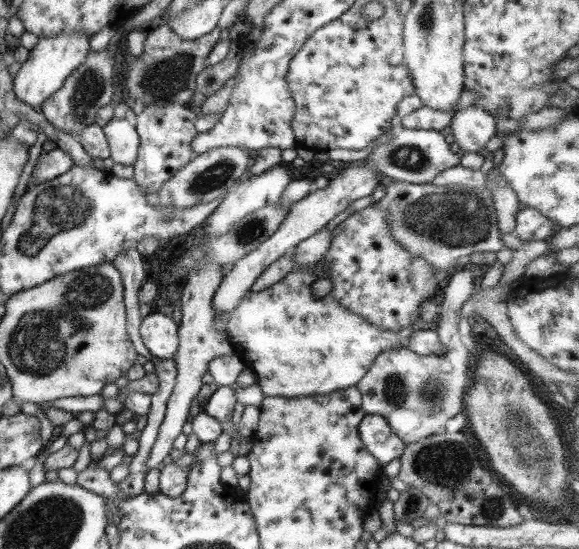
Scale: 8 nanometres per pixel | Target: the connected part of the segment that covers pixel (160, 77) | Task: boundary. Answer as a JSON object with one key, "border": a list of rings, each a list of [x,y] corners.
{"border":[[[164,24],[148,28],[139,59],[128,65],[125,88],[131,100],[141,100],[144,106],[164,105],[168,102],[187,105],[195,88],[195,76],[207,65],[207,57],[213,45],[219,41],[219,27],[195,40],[181,40]]]}

